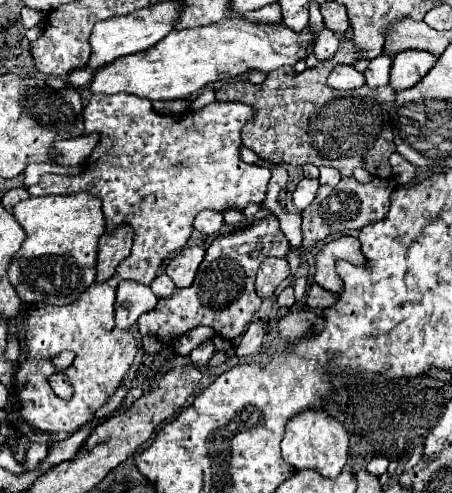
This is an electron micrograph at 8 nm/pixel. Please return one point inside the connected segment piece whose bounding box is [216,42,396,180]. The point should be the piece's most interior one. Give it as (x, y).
(297, 119)

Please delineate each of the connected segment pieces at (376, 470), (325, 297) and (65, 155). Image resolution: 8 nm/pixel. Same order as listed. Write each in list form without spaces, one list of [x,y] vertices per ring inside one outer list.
[[[384,456],[372,458],[372,460],[368,462],[368,466],[366,466],[366,470],[370,470],[374,476],[382,476],[382,474],[386,472],[386,468],[388,468],[388,460],[386,460]]]
[[[312,284],[310,290],[308,290],[306,302],[308,302],[308,306],[310,306],[312,310],[320,312],[320,310],[326,310],[326,308],[330,308],[330,306],[336,304],[336,294],[320,288],[318,284]]]
[[[92,132],[74,140],[62,140],[60,144],[56,144],[56,150],[60,150],[60,160],[56,160],[58,164],[66,164],[66,166],[76,166],[86,162],[86,158],[92,154],[92,150],[96,148],[96,144],[100,142],[100,134]]]

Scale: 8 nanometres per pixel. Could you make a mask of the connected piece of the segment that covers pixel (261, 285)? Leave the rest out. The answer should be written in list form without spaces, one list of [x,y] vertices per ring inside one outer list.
[[[266,258],[256,272],[256,294],[260,298],[270,298],[278,284],[290,276],[290,266],[286,258]]]

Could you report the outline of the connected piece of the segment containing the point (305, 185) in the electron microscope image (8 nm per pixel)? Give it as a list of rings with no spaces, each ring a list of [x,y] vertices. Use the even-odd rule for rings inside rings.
[[[302,178],[300,182],[298,182],[298,188],[296,188],[296,192],[294,192],[294,196],[292,196],[292,202],[294,202],[294,206],[302,212],[306,206],[310,206],[312,204],[312,200],[316,198],[316,192],[318,192],[318,180],[314,180],[314,178]]]

